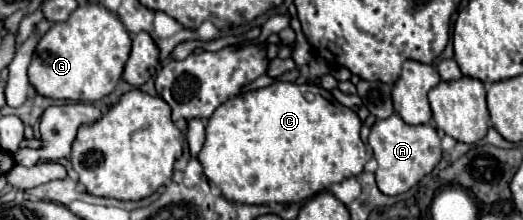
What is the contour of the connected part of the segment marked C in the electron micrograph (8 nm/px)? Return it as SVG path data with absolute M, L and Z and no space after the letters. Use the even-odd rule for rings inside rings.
M275 82L271 86L239 94L223 102L207 124L207 136L197 160L205 176L221 190L221 194L239 204L291 204L313 198L331 184L343 182L363 172L369 154L359 138L361 120L357 112L343 106L331 92L311 84ZM305 92L315 92L315 100L307 102Z

